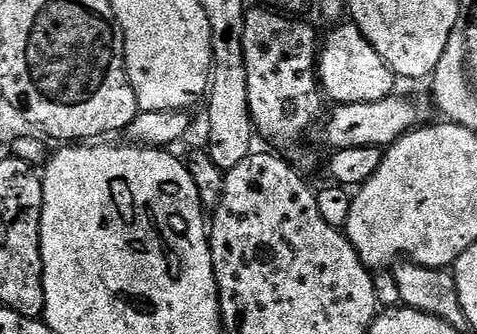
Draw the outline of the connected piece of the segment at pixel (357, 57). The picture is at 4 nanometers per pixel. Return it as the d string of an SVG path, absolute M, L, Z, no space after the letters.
M342 22L337 25L338 28L334 32L334 41L330 45L323 47L320 52L320 68L323 73L330 72L330 92L328 88L328 96L334 99L335 105L339 104L355 104L356 102L380 102L384 98L395 95L396 77L394 72L384 62L384 58L380 58L380 54L376 54L376 50L372 50L372 46L362 36L362 32L354 25L353 22Z

